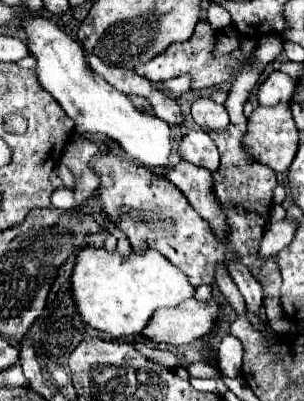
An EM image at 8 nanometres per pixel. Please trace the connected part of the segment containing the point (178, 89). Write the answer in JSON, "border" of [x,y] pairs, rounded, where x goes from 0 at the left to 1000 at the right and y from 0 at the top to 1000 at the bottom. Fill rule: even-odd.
{"border":[[[592,187],[579,197],[539,202],[539,222],[559,227],[559,232],[579,232],[579,237],[618,232],[618,222],[625,222],[625,187]]]}

